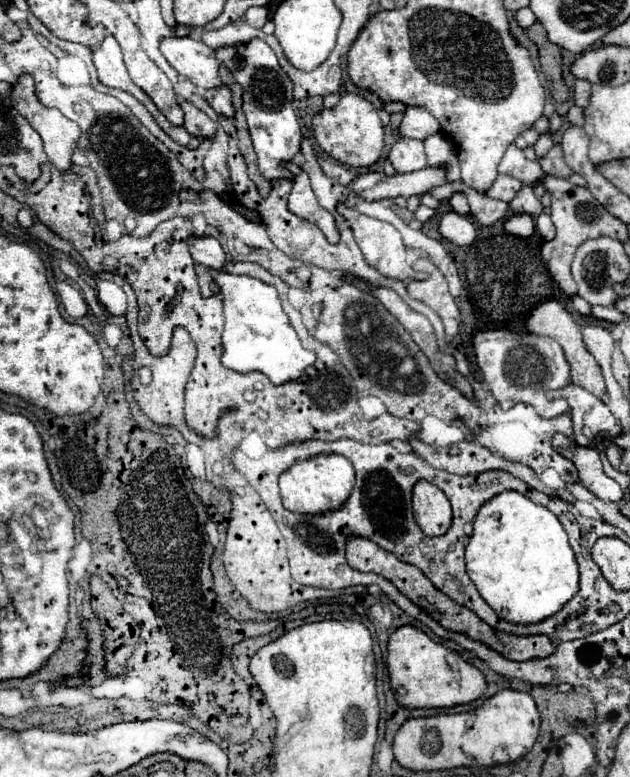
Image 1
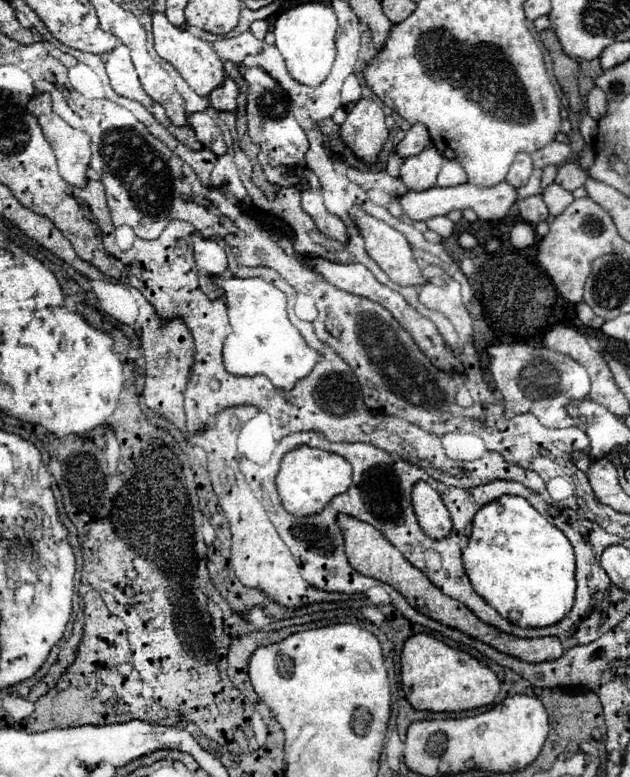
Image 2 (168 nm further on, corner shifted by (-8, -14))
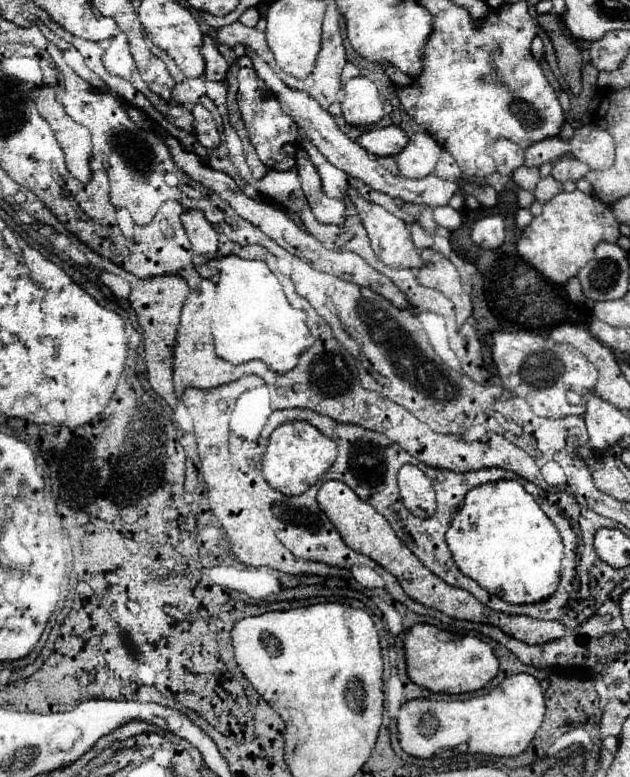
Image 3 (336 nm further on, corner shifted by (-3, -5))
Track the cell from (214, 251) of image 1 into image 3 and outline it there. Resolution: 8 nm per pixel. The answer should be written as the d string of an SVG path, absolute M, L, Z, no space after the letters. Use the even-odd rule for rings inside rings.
M185 210L181 214L181 222L193 244L193 252L207 256L207 258L215 258L217 256L217 232L205 220L205 214L201 210Z

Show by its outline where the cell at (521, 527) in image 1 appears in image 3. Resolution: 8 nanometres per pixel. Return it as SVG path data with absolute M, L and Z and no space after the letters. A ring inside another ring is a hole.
M517 480L471 488L451 520L445 540L459 570L505 602L539 602L557 590L563 542L553 522Z

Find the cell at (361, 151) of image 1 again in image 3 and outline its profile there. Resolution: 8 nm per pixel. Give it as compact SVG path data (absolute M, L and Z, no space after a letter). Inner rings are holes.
M355 76L343 86L345 100L341 102L343 118L351 126L371 126L383 118L383 104L375 82L365 76Z

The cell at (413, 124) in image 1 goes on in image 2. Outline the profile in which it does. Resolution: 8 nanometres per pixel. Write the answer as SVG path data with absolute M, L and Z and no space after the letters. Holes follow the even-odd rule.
M416 123L410 127L410 131L406 133L406 137L400 141L400 145L396 149L398 149L398 155L406 159L412 155L418 155L420 151L424 151L428 147L432 147L430 133L422 123Z

